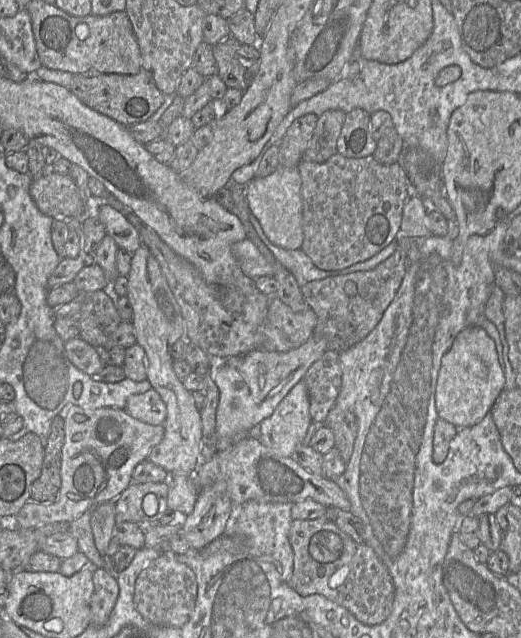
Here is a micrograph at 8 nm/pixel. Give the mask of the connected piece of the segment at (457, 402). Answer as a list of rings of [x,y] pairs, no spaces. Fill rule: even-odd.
[[[468,326],[455,338],[441,361],[435,404],[438,417],[458,429],[479,423],[505,389],[505,375],[498,361],[495,342],[481,326]]]

